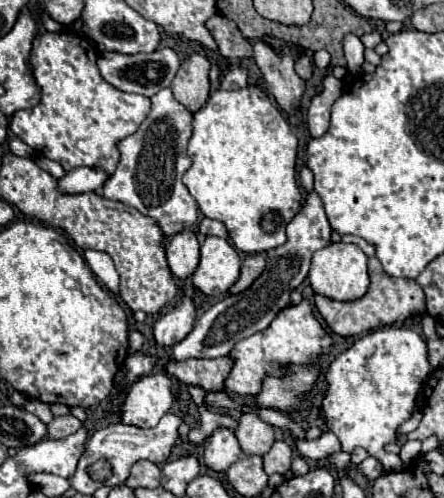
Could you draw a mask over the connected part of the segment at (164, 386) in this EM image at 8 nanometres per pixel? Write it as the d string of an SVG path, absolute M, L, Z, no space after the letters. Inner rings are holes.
M165 372L139 378L119 406L119 418L123 424L137 428L153 428L173 404L171 380Z

